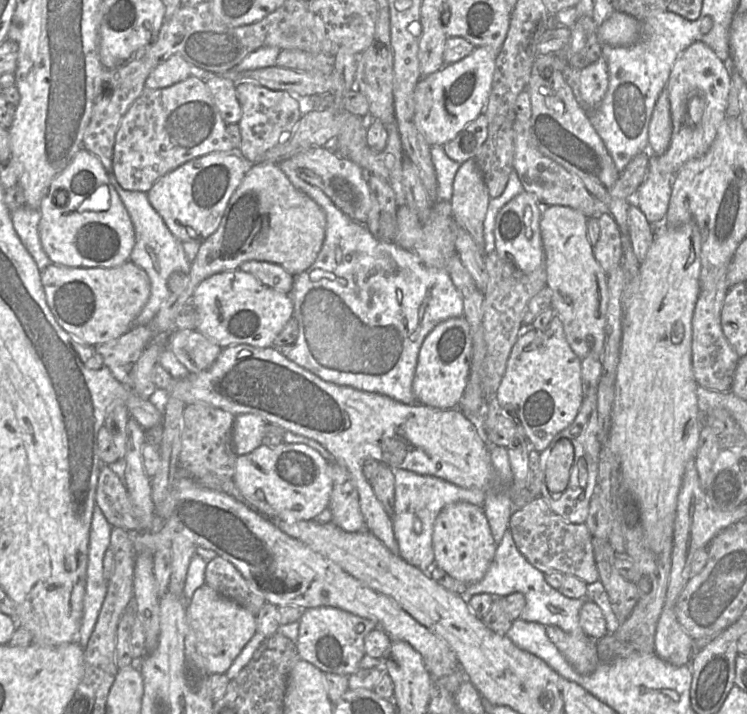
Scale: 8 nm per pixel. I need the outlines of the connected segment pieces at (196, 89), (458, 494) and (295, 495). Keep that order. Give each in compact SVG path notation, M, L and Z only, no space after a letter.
M189 76L169 87L145 88L123 116L116 133L113 172L119 185L129 191L147 193L154 183L186 162L211 153L232 153L233 144L206 81Z
M394 469L394 477L395 502L391 519L399 556L410 565L428 572L434 565L432 538L439 512L455 502L468 502L483 507L486 490L463 488L434 476L419 475L404 469Z
M283 443L275 447L262 444L249 454L237 456L234 482L246 504L268 518L285 521L313 520L328 507L333 489L328 461L302 443Z

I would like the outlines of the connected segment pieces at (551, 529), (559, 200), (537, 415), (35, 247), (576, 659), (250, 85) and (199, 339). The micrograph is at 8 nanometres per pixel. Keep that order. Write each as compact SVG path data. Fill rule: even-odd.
M532 497L521 508L515 509L509 520L509 530L519 552L543 574L558 571L564 575L573 575L587 585L599 580L593 537L586 524L565 521L551 510L542 497Z
M516 119L513 129L515 132L513 169L525 192L534 194L542 205L570 207L580 211L588 219L599 218L600 214L608 213L605 205L600 204L589 193L580 179L536 149L530 137L529 122L520 122Z
M555 314L546 330L535 328L518 337L507 361L506 370L495 393L501 414L509 420L518 420L530 447L545 450L552 439L571 425L581 407L584 392L581 381L581 359L568 344L560 317Z
M23 205L10 213L16 234L42 272L51 261L42 248L39 237L39 209L31 209Z
M546 626L546 634L578 673L591 674L601 663L597 652L597 640L586 634L572 635L557 626Z
M237 82L236 94L241 106L239 151L246 161L255 164L268 150L286 142L291 136L302 116L298 99L286 91L271 90L255 82Z
M196 329L175 330L167 345L190 373L208 369L222 351L219 345Z

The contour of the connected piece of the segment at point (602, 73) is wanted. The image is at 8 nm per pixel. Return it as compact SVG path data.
M603 56L579 72L579 91L584 108L596 107L608 88L608 66Z

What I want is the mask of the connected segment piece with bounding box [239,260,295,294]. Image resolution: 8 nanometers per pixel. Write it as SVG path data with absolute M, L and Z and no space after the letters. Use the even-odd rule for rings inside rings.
M252 260L242 263L239 269L252 274L266 286L284 294L292 293L295 277L278 264Z

